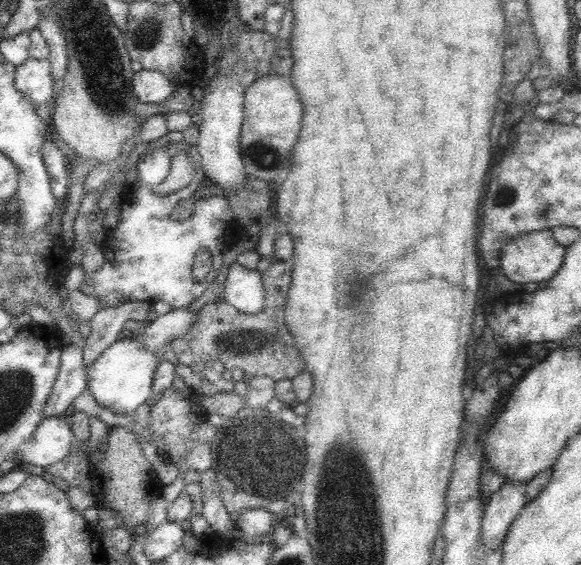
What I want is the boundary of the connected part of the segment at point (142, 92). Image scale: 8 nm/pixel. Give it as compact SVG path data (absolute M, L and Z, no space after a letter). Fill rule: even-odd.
M141 69L133 77L134 94L145 103L156 105L168 101L177 89L161 72L155 70Z

